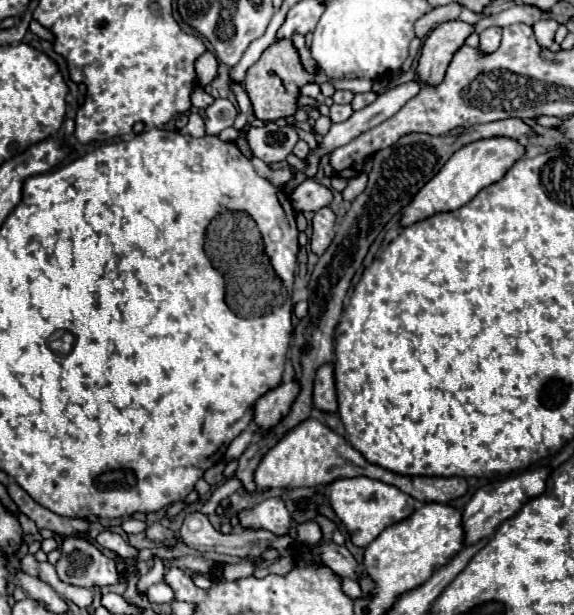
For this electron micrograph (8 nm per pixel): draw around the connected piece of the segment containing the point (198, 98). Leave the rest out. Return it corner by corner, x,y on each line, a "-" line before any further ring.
201,86
193,88
193,96
191,96
191,104
193,108
199,108
199,110
205,110
207,106
213,104
213,96
209,92
205,92

